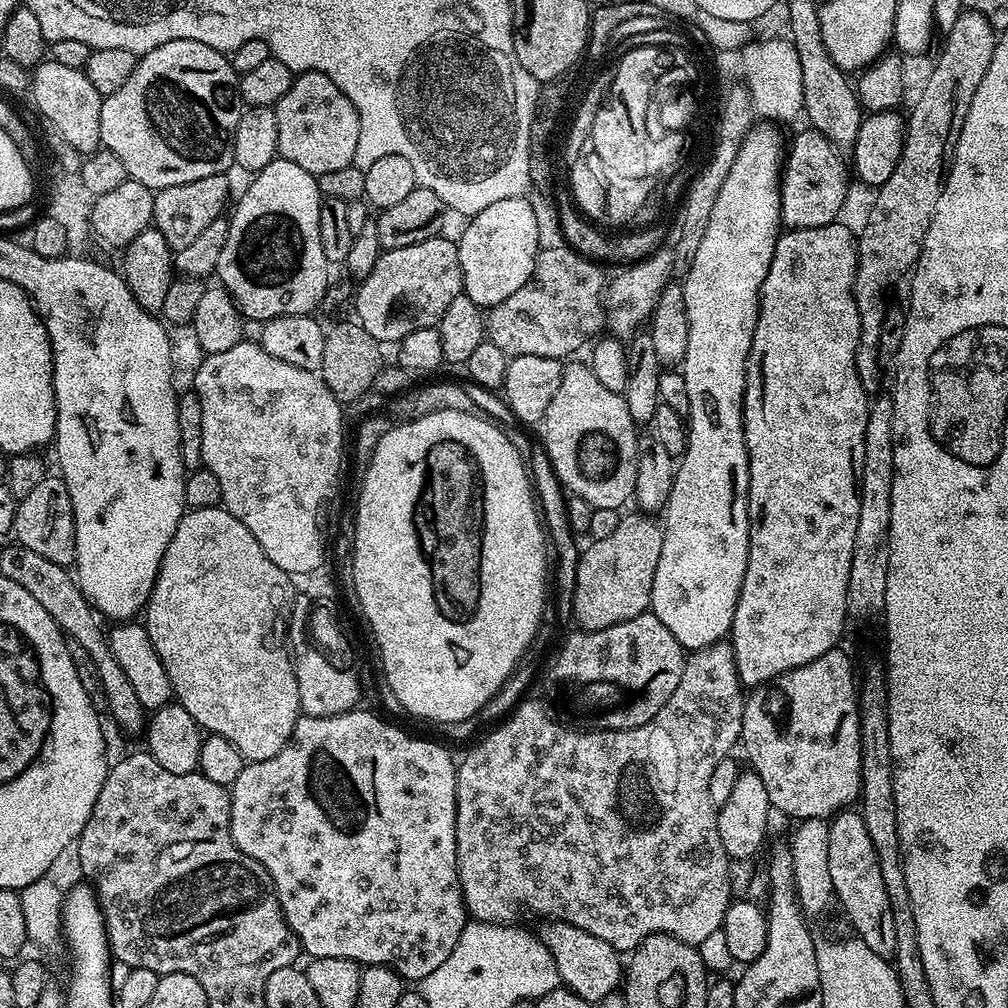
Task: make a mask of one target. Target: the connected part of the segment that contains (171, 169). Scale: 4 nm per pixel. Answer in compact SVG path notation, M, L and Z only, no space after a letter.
M166 42L143 53L130 78L114 94L103 97L100 143L118 154L129 177L142 182L142 186L153 190L182 186L186 182L198 182L198 178L219 176L233 167L234 130L238 130L241 111L238 73L225 53L202 46L202 42Z

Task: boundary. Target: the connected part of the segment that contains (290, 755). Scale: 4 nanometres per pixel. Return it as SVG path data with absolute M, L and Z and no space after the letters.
M353 710L326 718L301 715L286 746L274 758L245 763L242 774L230 785L232 809L230 830L238 850L266 866L276 887L278 902L290 930L300 940L301 949L312 958L350 958L356 964L384 964L393 968L405 981L419 982L426 974L434 974L450 950L458 946L462 930L470 917L464 906L464 895L458 878L458 842L456 841L456 766L457 761L440 744L411 736L392 724L387 724L372 712Z

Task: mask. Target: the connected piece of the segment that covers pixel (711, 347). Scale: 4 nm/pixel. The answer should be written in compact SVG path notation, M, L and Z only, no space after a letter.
M757 123L748 132L738 150L738 158L730 168L722 190L718 190L718 202L714 202L714 211L710 213L710 226L706 226L706 234L702 243L698 245L698 254L694 254L692 263L687 265L688 277L682 280L684 288L686 310L689 314L689 346L686 347L682 373L686 380L686 389L689 394L689 408L686 413L688 427L688 444L684 447L683 456L679 457L676 465L674 486L670 490L668 504L662 509L662 527L664 541L662 542L662 558L658 558L658 566L654 570L654 586L652 587L652 603L650 610L678 638L678 642L686 650L708 648L711 644L719 644L731 633L734 622L734 610L738 606L738 594L742 590L742 582L746 574L746 558L748 557L748 451L744 441L744 374L748 363L748 355L752 349L752 339L756 329L756 319L760 313L760 287L770 270L770 262L774 258L776 240L782 231L780 219L780 177L782 175L782 161L786 155L786 140L780 137L775 123Z

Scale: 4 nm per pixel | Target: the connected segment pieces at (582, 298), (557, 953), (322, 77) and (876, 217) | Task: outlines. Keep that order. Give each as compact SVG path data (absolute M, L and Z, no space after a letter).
M567 245L547 248L537 253L531 278L487 313L487 337L501 347L509 359L535 355L564 360L585 343L586 346L600 334L600 328L605 327L606 275L603 267Z
M544 922L538 929L540 941L554 954L554 966L558 966L558 974L563 987L568 988L578 998L589 1002L598 1002L611 992L617 991L622 984L622 956L610 942L602 942L602 938L594 938L594 934L586 934L573 924L563 922Z
M324 72L299 73L290 91L274 107L278 118L277 153L281 159L294 162L316 177L355 161L361 132L357 108Z
M965 9L952 30L945 35L944 46L928 81L924 84L920 96L913 106L912 112L907 113L904 144L902 154L898 158L898 164L894 166L893 174L886 178L884 184L875 189L876 201L864 220L864 229L858 232L858 243L856 245L856 305L860 311L860 344L856 348L856 369L858 378L865 386L872 383L882 375L879 364L879 334L882 332L884 315L890 307L888 291L907 277L915 269L916 260L920 257L920 251L926 238L926 230L930 226L930 218L934 218L934 210L938 206L938 198L944 189L944 183L948 177L948 170L952 166L954 150L958 138L962 134L962 126L966 122L966 114L970 110L970 102L973 101L974 93L978 88L982 77L993 57L996 45L997 33L988 19L978 11Z

